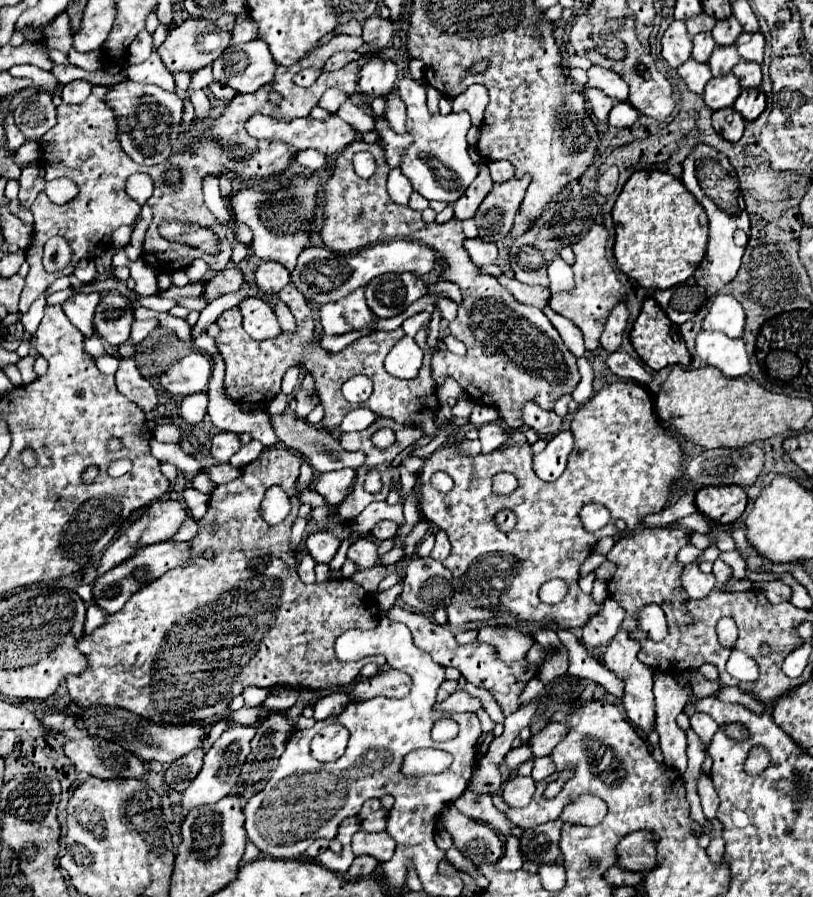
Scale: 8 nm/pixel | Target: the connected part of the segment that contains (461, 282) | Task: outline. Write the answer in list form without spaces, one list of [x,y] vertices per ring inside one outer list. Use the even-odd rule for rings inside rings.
[[[358,140],[351,143],[351,147],[347,147],[347,151],[343,151],[339,155],[335,173],[325,185],[325,221],[321,225],[321,237],[323,237],[325,245],[339,253],[357,253],[357,249],[361,249],[361,247],[383,243],[383,241],[393,241],[393,239],[411,239],[411,241],[431,247],[443,261],[443,279],[457,283],[463,293],[463,301],[457,307],[457,317],[449,323],[449,331],[453,337],[457,337],[459,341],[463,341],[467,345],[467,355],[461,359],[451,357],[451,361],[441,361],[441,355],[433,355],[431,371],[437,385],[441,385],[441,381],[439,381],[441,377],[451,375],[453,379],[459,381],[459,385],[465,389],[465,393],[475,403],[491,405],[491,407],[499,409],[501,419],[513,429],[523,425],[519,407],[525,401],[531,399],[537,405],[541,405],[543,409],[553,409],[557,397],[561,397],[563,393],[573,393],[573,389],[577,387],[577,383],[581,379],[579,371],[577,371],[575,355],[563,345],[557,329],[551,325],[551,321],[545,317],[545,313],[541,309],[521,305],[519,301],[513,299],[513,295],[505,287],[501,287],[501,283],[495,277],[479,271],[479,267],[475,267],[471,263],[469,253],[463,245],[465,235],[463,235],[459,219],[453,217],[447,223],[423,223],[421,211],[415,211],[407,205],[393,203],[391,197],[387,195],[387,187],[385,187],[387,173],[389,173],[389,165],[385,159],[385,151],[377,145],[367,145],[363,140]],[[357,151],[371,151],[377,161],[377,173],[367,181],[361,179],[353,171],[353,155]]]

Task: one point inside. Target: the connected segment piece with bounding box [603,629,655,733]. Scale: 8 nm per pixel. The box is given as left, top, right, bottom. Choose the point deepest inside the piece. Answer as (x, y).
(620, 658)

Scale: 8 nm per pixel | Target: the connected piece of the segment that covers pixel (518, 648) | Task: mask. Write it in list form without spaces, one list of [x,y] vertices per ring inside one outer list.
[[[485,625],[479,629],[479,641],[487,643],[495,649],[497,657],[511,665],[515,661],[521,661],[523,655],[531,649],[533,639],[521,631],[515,631],[505,625]]]

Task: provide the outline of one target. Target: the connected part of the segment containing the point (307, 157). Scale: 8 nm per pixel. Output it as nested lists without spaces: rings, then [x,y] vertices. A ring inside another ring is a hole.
[[[301,151],[299,155],[297,155],[297,161],[303,165],[303,167],[307,167],[307,169],[311,169],[311,171],[317,171],[317,169],[323,169],[325,167],[325,155],[323,153],[317,153],[317,151]]]

